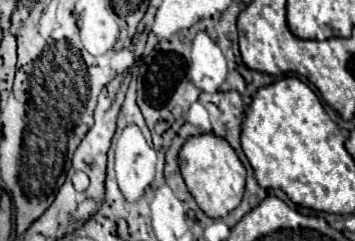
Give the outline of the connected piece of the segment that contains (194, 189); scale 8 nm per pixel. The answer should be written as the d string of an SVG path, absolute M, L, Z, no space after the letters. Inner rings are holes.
M213 132L189 138L179 152L179 166L181 166L181 174L185 178L187 190L195 198L197 206L209 218L223 218L239 206L243 192L245 192L247 170L241 164L235 150L227 144L227 140L215 136Z

